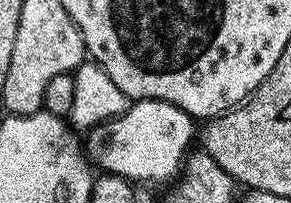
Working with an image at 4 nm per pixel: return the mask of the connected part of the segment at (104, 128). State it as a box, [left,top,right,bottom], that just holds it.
[84,99,196,185]

